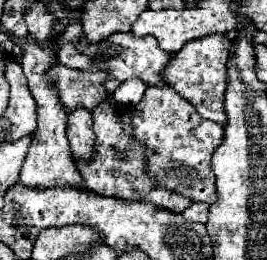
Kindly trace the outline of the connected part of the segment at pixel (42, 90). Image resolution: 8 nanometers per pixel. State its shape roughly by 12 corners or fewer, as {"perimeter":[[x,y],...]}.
{"perimeter":[[21,45],[37,129],[19,183],[81,187],[55,79],[57,45]]}

